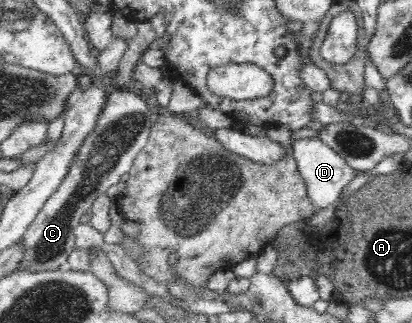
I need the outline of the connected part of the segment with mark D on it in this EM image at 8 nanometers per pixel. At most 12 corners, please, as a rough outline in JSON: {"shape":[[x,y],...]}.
{"shape":[[318,136],[294,139],[292,157],[314,213],[356,177]]}

